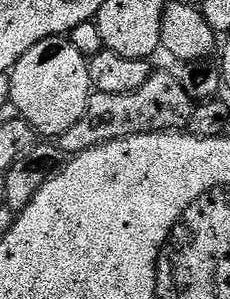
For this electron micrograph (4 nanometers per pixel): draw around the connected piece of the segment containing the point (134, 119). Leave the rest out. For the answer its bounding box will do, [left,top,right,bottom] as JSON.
[58,71,197,155]

